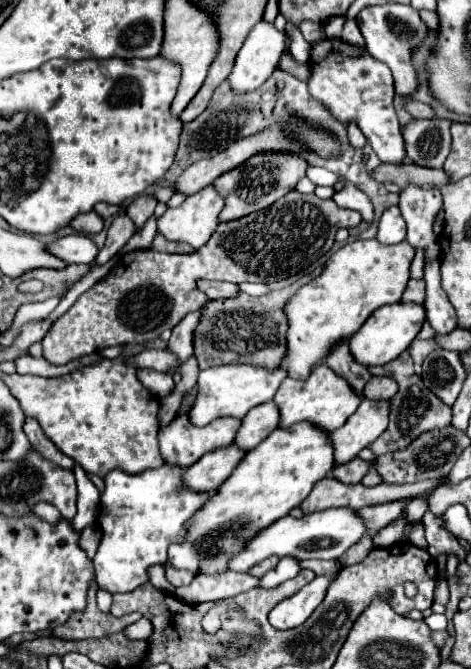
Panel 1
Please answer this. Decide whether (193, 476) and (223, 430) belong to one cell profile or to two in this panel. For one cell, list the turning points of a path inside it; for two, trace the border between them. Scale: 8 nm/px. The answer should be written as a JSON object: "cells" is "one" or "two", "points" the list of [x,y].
{"cells":"two","points":[[183,469],[198,462],[199,458],[202,458],[205,454],[225,446],[230,446],[233,443]]}

